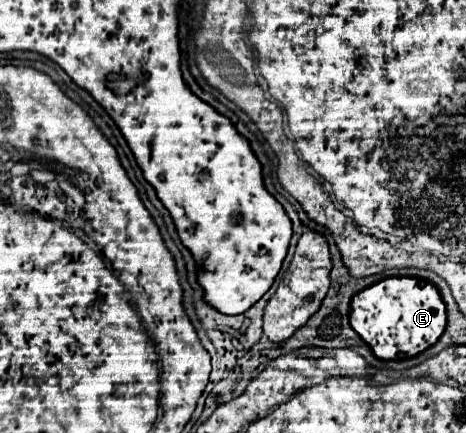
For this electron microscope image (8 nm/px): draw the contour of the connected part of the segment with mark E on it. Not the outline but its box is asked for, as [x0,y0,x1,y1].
[350,277,446,359]

